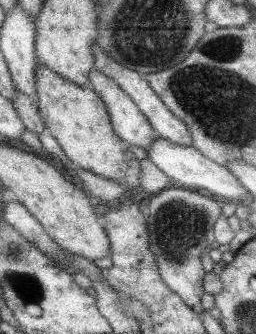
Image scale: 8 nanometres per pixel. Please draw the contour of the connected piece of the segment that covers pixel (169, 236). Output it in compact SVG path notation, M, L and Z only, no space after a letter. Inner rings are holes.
M187 188L165 189L157 195L151 195L147 205L148 248L155 259L158 275L171 291L199 315L202 308L200 295L204 292L201 253L213 243L214 223L221 213L217 199Z

